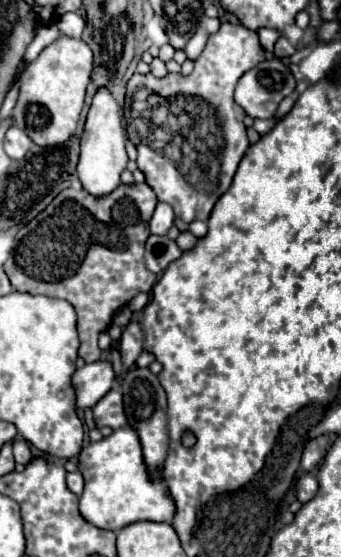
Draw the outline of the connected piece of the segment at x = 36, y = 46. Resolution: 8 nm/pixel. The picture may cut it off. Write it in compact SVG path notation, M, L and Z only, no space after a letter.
M41 25L39 29L37 29L37 35L35 35L35 39L33 39L33 43L27 47L27 51L25 51L25 61L29 63L29 61L33 61L49 43L53 43L57 37L61 35L61 31L57 29L57 25Z

